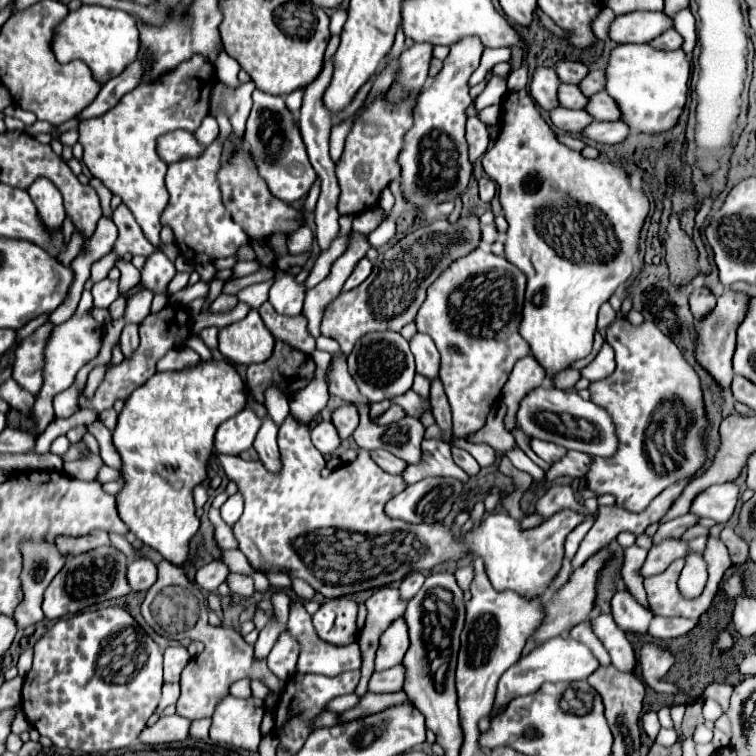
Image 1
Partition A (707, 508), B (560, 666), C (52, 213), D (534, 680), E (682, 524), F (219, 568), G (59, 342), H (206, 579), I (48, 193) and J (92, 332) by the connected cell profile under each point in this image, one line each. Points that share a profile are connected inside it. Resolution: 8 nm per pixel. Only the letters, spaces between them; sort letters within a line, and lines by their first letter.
A
B D
C I
E
F H
G J

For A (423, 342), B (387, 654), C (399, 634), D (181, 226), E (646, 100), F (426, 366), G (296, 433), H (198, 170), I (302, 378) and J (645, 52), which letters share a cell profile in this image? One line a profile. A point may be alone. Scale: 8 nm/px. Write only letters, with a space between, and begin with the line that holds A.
A F
B C
D H
E J
G
I

